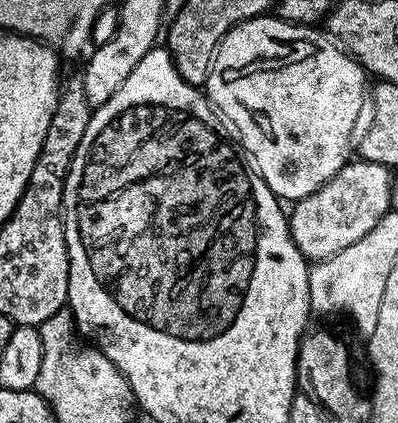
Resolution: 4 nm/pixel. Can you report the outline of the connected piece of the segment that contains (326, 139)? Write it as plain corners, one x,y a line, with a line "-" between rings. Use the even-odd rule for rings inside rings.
276,16
246,18
223,36
203,87
213,109
237,129
243,150
245,145
244,153
253,157
252,165
267,188
271,188
276,198
289,204
311,196
351,161
349,153
355,150
353,129
361,109
367,106
365,67
350,58
324,29
317,29
321,28
298,26
296,22
285,22

